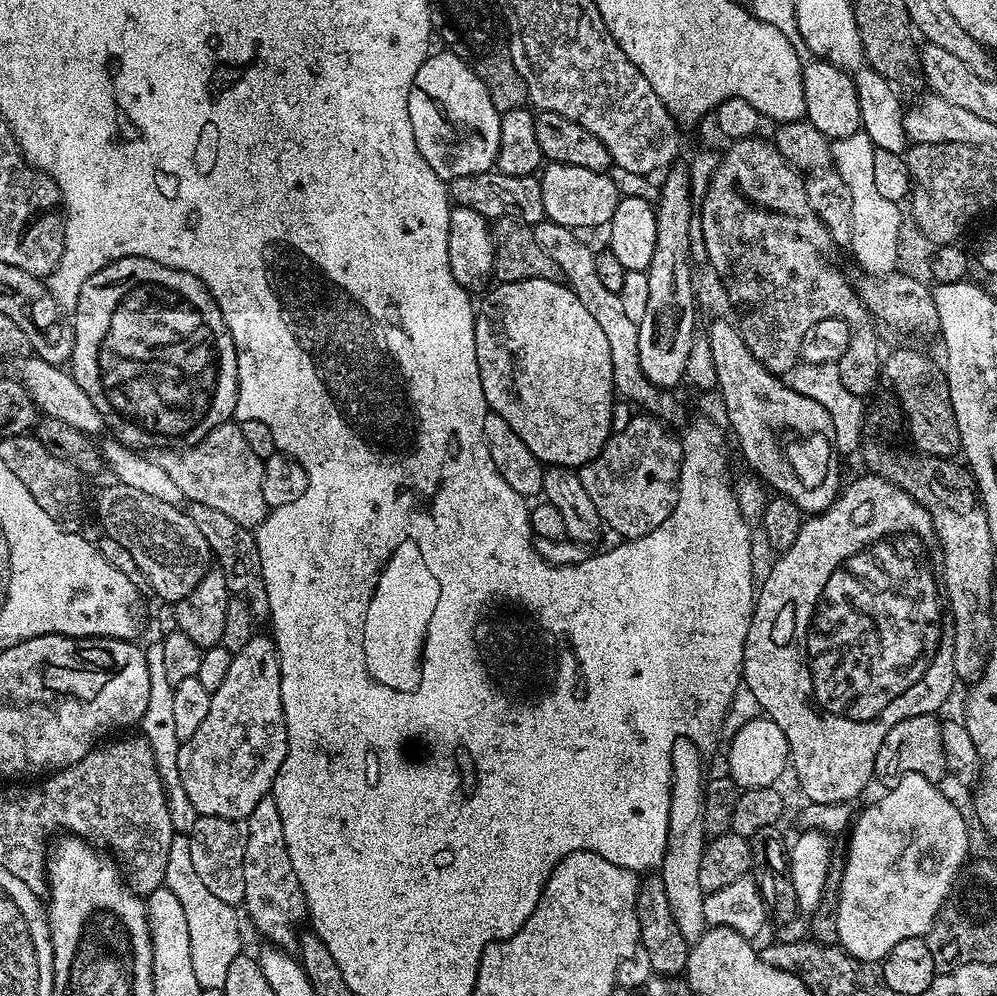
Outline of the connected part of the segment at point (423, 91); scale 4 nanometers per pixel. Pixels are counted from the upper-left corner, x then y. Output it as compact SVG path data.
M443 51L429 54L422 62L418 74L414 74L408 109L410 126L414 126L414 142L418 142L422 158L430 162L430 170L434 170L434 174L438 174L441 180L451 182L455 176L475 176L477 172L491 169L495 165L502 113L494 106L494 102L490 102L490 90L486 90L482 78L478 78L467 59L455 51Z

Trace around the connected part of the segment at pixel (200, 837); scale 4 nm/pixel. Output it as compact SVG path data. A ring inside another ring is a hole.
M196 816L193 821L192 832L189 831L187 837L190 842L190 862L194 862L198 878L202 878L204 885L217 898L222 898L222 902L233 906L243 905L246 894L244 855L248 837L247 823L217 816Z

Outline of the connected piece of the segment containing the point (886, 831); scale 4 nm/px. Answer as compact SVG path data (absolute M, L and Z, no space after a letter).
M906 774L900 777L895 784L887 789L888 792L881 800L876 800L864 813L855 817L850 828L850 835L847 837L848 857L845 862L845 873L842 877L840 897L838 898L838 944L845 952L849 952L854 958L859 960L870 960L882 962L898 946L898 942L906 942L906 938L915 936L927 937L936 917L943 910L946 901L953 895L954 885L965 867L968 856L968 824L964 821L964 816L960 813L960 808L948 796L943 796L939 792L937 785L933 781L922 778L922 774Z

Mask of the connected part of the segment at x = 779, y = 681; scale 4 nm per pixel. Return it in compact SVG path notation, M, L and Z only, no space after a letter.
M867 474L843 485L836 501L824 512L809 515L801 523L794 546L779 553L764 581L759 581L756 607L752 610L750 630L746 634L744 647L743 687L753 692L761 703L761 713L773 720L786 734L790 753L790 768L796 771L796 780L804 791L804 800L814 803L846 803L855 801L855 796L864 792L868 783L873 783L878 758L878 746L882 738L894 730L898 722L915 716L930 716L939 713L939 708L948 700L952 687L958 684L956 671L952 669L954 658L952 615L948 611L940 573L943 567L940 541L933 520L926 509L910 494L891 484L883 476Z

